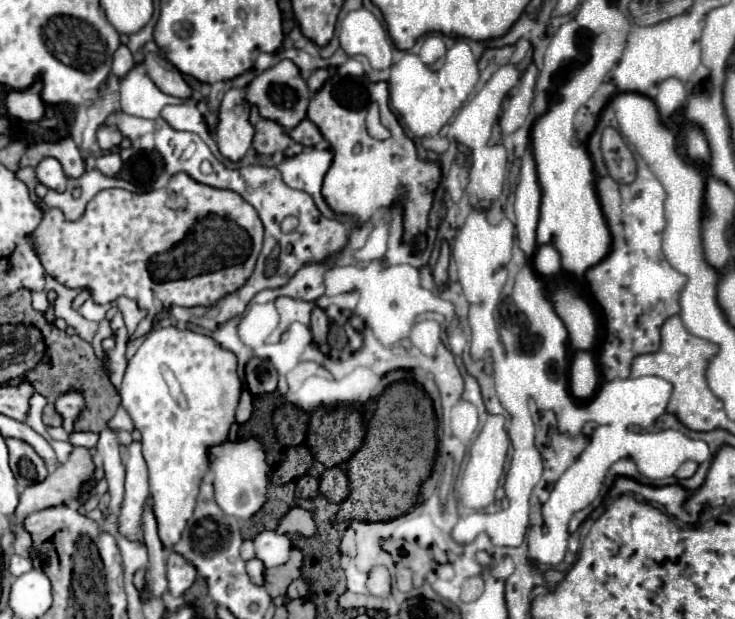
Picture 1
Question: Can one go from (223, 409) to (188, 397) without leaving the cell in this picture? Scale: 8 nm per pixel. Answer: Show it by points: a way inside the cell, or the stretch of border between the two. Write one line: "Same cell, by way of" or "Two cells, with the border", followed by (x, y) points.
Same cell, by way of (204, 413)

